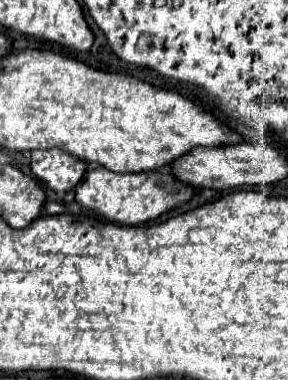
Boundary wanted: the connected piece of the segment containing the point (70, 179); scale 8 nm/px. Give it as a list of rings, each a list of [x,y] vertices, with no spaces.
[[[37,149],[31,153],[31,171],[53,191],[71,191],[87,171],[87,163],[61,151]]]

